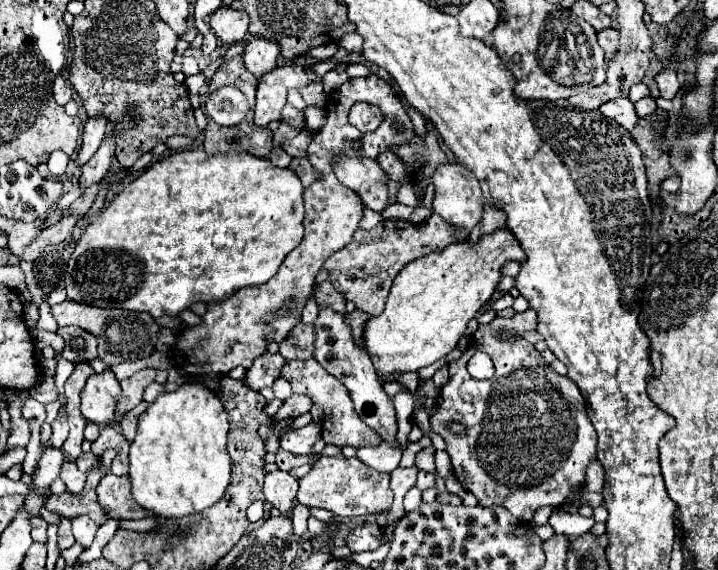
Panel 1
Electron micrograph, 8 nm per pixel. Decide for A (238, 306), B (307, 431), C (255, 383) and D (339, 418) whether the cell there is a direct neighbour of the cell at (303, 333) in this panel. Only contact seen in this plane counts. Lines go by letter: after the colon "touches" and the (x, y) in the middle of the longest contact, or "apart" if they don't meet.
A: touches (289, 331)
B: apart
C: touches (283, 356)
D: touches (299, 359)

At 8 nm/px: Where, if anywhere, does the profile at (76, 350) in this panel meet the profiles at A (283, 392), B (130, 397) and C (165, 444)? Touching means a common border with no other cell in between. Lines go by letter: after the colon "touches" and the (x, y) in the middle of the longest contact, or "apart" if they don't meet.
A: apart
B: apart
C: apart

